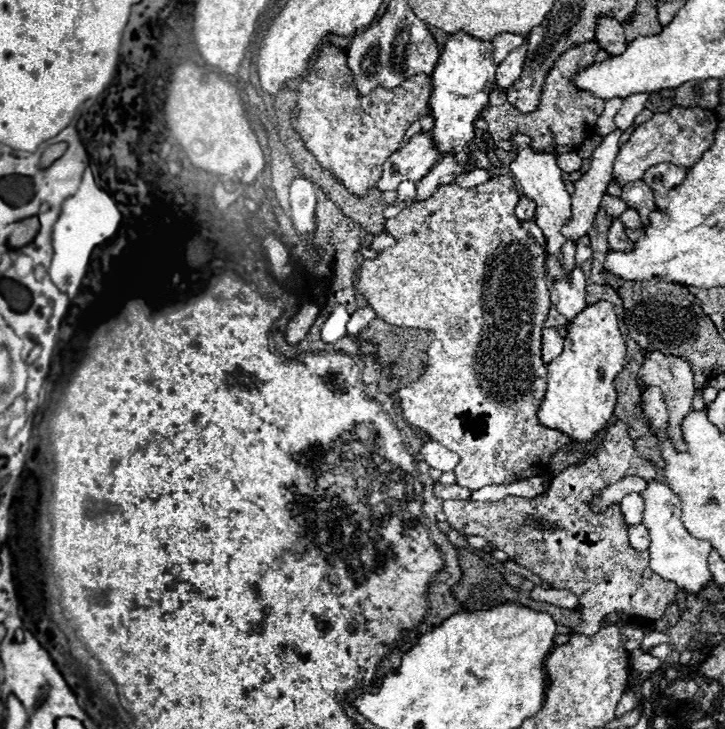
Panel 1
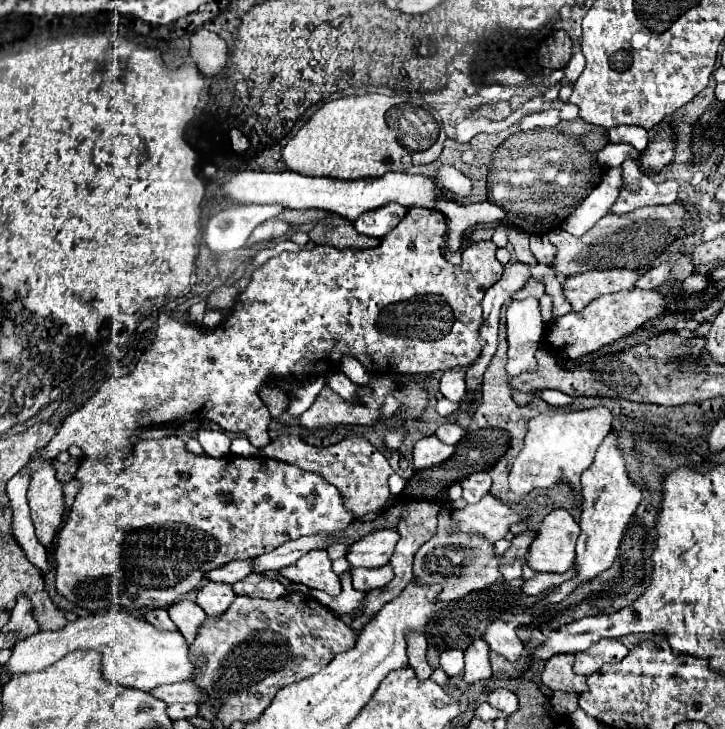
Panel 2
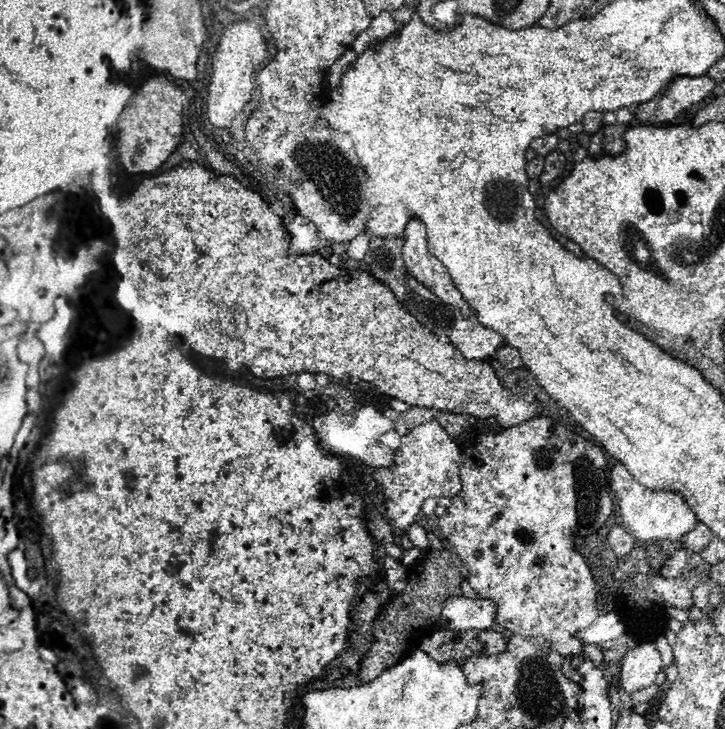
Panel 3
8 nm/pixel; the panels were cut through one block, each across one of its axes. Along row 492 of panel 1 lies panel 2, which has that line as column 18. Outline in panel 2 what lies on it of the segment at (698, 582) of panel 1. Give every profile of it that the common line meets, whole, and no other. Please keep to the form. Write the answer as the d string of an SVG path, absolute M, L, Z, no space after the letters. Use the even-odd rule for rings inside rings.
M106 612L84 616L74 622L68 622L58 632L36 632L22 642L16 642L12 648L10 660L2 666L8 678L22 672L36 672L52 666L56 660L64 658L72 650L96 650L102 656L100 668L108 682L118 686L128 686L136 690L152 690L160 684L174 684L190 680L196 672L196 666L190 660L186 640L180 632L162 632L150 626L142 618L134 618L128 612Z

